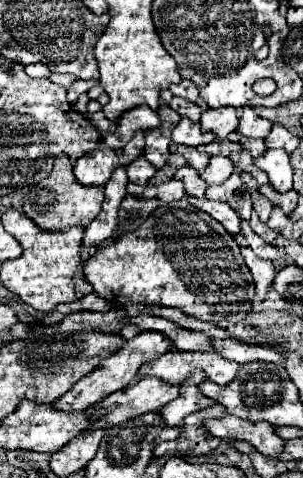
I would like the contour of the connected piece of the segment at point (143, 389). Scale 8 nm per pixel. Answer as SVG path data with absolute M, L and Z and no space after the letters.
M145 377L145 379L129 385L127 389L115 391L113 395L105 397L95 407L99 409L99 407L109 407L109 405L119 405L119 407L131 409L129 417L137 417L141 413L161 409L163 405L173 401L179 395L179 391L181 391L179 385L171 385L171 383L165 383L163 379L155 379L155 377Z

